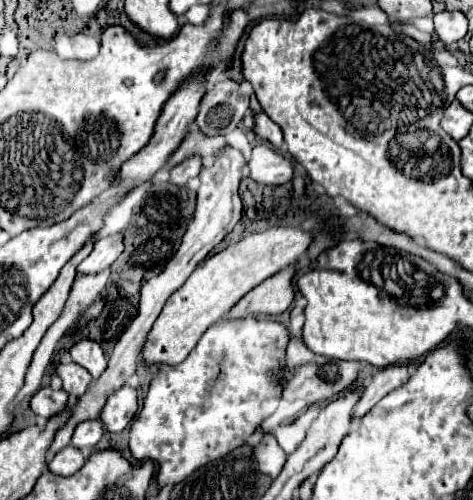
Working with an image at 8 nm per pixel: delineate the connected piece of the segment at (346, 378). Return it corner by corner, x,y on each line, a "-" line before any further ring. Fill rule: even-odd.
291,340
285,354
285,374
289,372
287,382
283,384
283,396
285,400
297,400
303,398
307,404
313,404
317,400
327,400
343,392
347,386
351,386
361,370
361,362
349,362
349,360
331,360
325,356
317,356
303,342

